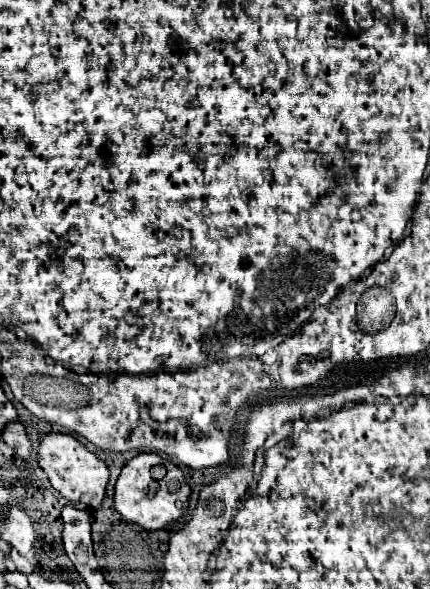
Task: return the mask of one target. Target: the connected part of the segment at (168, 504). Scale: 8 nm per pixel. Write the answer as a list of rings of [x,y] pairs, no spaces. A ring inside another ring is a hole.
[[[140,453],[136,457],[132,457],[124,467],[122,473],[116,481],[114,487],[114,507],[116,511],[130,523],[136,523],[148,531],[156,531],[156,529],[164,529],[170,523],[174,523],[184,509],[188,507],[188,497],[190,497],[190,487],[184,481],[182,471],[172,465],[170,461],[154,455],[154,453]],[[154,465],[164,465],[166,467],[166,477],[160,481],[154,481],[150,477],[150,469]]]

